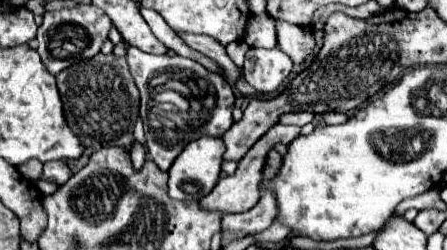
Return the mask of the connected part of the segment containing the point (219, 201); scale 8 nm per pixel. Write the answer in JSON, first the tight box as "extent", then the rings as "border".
{"extent":[199,124,301,214],"border":[[[275,124],[273,128],[269,128],[269,132],[265,132],[265,136],[261,136],[261,140],[257,140],[257,144],[253,144],[253,148],[247,152],[247,156],[243,156],[239,160],[239,168],[235,170],[233,176],[223,176],[219,178],[219,182],[215,184],[215,188],[203,196],[199,200],[201,208],[209,210],[209,212],[221,212],[221,214],[231,214],[231,212],[245,212],[249,208],[253,208],[253,204],[257,204],[259,200],[259,182],[261,182],[261,170],[263,170],[263,162],[265,162],[265,154],[273,148],[275,142],[281,144],[289,144],[293,138],[297,138],[301,132],[299,126],[283,126],[283,124]]]}

